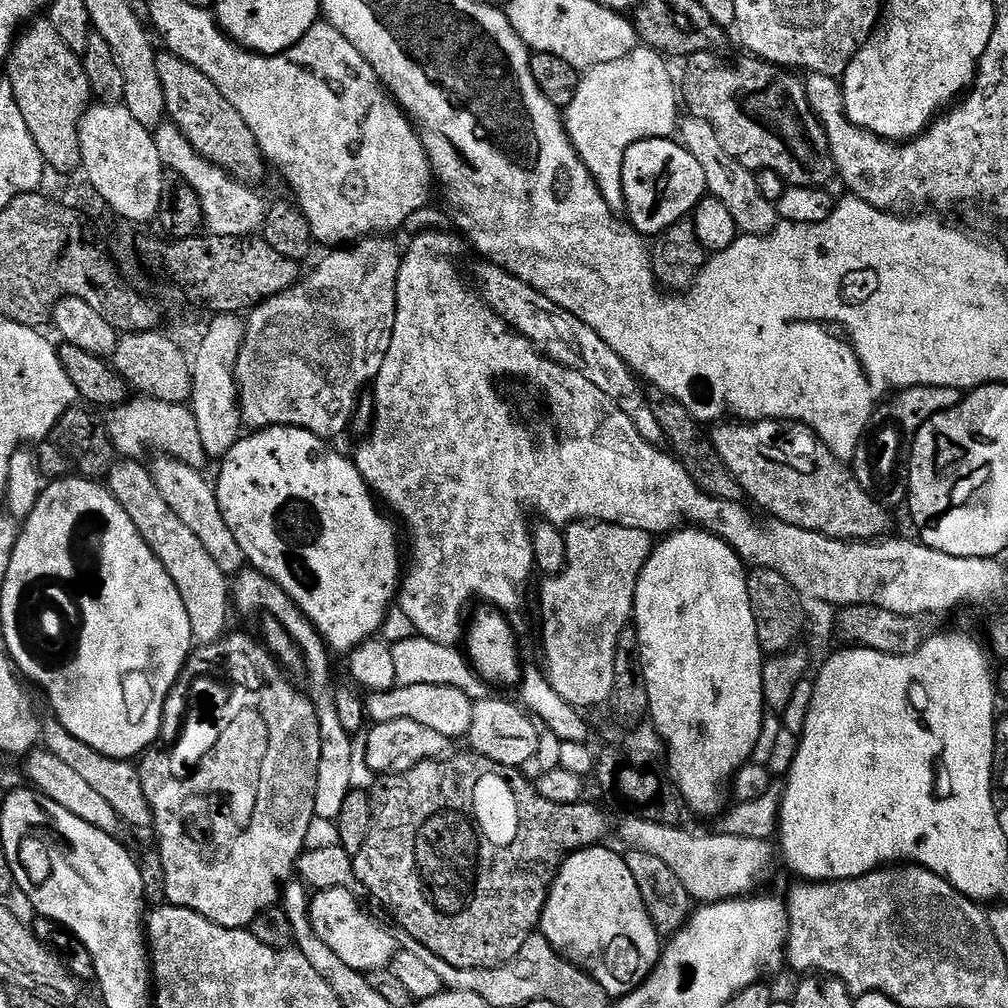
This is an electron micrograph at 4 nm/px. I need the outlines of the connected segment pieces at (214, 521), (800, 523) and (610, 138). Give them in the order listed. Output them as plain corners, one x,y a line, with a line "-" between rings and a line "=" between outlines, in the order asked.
171,458
152,459
156,460
147,461
146,467
166,506
170,506
170,510
178,514
178,519
197,536
198,542
202,542
206,554
210,554
210,558
214,560
214,566
218,566
218,570
224,572
225,576
235,577
241,571
242,556
235,547
227,548
224,545
224,540
231,541
232,535
230,526
226,526
226,518
222,518
222,510
216,501
215,487
203,476
205,473
201,469
191,468
=
757,420
724,422
713,428
716,429
711,429
710,439
714,450
722,458
729,477
734,484
736,480
737,486
762,511
781,520
781,525
849,542
876,542
887,533
884,531
888,528
889,509
877,497
875,500
870,493
860,489
863,488
861,481
856,479
853,469
839,460
806,425
782,420
=
637,46
626,58
618,62
606,62
602,66
587,69
580,76
574,98
569,102
562,119
564,129
576,153
582,158
586,170
596,179
596,184
605,198
623,197
622,162
626,150
634,142
643,140
662,140
673,135
676,128
676,104
678,108
678,84
672,81
672,72
668,69
669,61
661,53
647,46

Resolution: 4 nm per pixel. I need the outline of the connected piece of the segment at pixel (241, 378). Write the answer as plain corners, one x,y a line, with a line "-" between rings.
365,238
343,250
332,250
328,257
309,274
305,280
297,282
293,288
285,287
277,296
266,303
253,308
246,320
244,341
236,363
236,395
240,419
249,429
263,430
266,428
301,428
321,438
340,436
353,423
358,401
364,387
375,381
376,375
382,370
382,362
386,358
386,350
392,341
394,318
396,317
396,279
402,259
401,249
396,249
388,238

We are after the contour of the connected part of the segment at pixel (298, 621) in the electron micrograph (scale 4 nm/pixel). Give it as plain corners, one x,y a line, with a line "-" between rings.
244,570
231,581
230,592
234,604
244,612
265,612
265,617
277,620
289,635
296,647
300,649
303,667
308,667
308,676
312,679
310,699
316,706
320,733
322,734
322,762
318,762
318,786
316,787
316,815
322,819
337,821
342,804
348,793
353,790
350,782
351,748
353,739
341,728
338,722
338,710
335,699
329,698
328,690
328,660
330,653
324,639
316,631
311,620
307,620
300,607
282,591
272,580
265,580
255,570

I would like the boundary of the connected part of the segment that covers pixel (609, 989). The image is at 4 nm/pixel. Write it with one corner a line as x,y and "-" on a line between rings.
605,846
583,848
567,856
556,873
548,890
548,897
540,915
539,935
544,935
547,947
557,956
583,970
585,977
592,976
591,983
609,998
628,996
652,973
662,955
662,937
656,932
651,918
647,916
638,886
627,869
625,857
611,852

